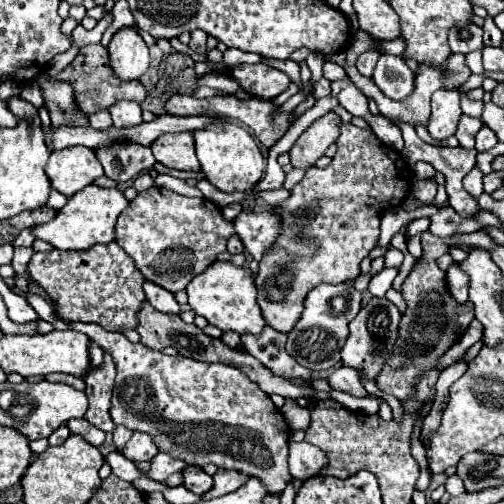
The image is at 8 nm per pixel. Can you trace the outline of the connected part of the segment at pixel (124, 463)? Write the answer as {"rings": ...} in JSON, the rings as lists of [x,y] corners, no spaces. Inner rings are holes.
{"rings":[[[119,451],[109,453],[105,459],[107,459],[107,463],[111,465],[111,471],[113,471],[119,479],[123,479],[123,481],[129,481],[129,483],[131,483],[131,481],[135,481],[135,479],[147,475],[147,473],[143,473],[131,459],[119,455]]]}

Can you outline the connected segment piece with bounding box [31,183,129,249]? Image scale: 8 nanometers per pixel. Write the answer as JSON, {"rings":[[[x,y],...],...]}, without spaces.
{"rings":[[[91,183],[69,197],[67,205],[57,211],[51,223],[37,225],[31,229],[31,233],[35,239],[47,241],[57,249],[87,249],[97,243],[111,243],[115,239],[115,221],[127,205],[129,201],[119,189],[105,189]]]}

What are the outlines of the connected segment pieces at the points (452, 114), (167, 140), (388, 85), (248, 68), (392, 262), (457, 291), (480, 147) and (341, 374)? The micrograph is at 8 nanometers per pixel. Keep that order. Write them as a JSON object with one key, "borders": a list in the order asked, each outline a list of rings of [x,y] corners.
{"borders":[[[[439,89],[435,91],[431,99],[431,119],[427,123],[429,133],[435,139],[447,139],[455,135],[457,123],[461,117],[461,105],[459,105],[459,91],[457,89]]],[[[167,133],[153,141],[153,155],[159,163],[181,169],[181,171],[199,171],[199,161],[195,155],[195,143],[191,133]]],[[[381,55],[373,81],[393,101],[403,101],[415,91],[415,73],[407,67],[403,57],[395,55]]],[[[241,63],[241,65],[229,67],[227,73],[251,97],[259,97],[259,99],[267,99],[267,101],[281,95],[291,83],[283,71],[273,69],[265,63],[255,63],[255,65]]],[[[390,245],[384,259],[385,267],[397,267],[399,269],[402,265],[404,255],[401,251]]],[[[453,263],[449,269],[447,269],[447,283],[451,285],[451,295],[455,295],[455,299],[459,303],[465,303],[467,301],[467,289],[469,289],[469,279],[463,271],[459,271],[457,263]]],[[[481,127],[475,141],[477,141],[477,143],[475,143],[475,149],[477,149],[477,151],[487,151],[487,149],[491,149],[491,147],[497,143],[497,135],[495,135],[495,131],[491,131],[489,127]]],[[[337,367],[331,377],[329,377],[329,384],[331,388],[343,393],[349,393],[349,395],[355,395],[355,397],[363,397],[367,391],[363,389],[359,377],[357,377],[357,371],[353,367]]]]}

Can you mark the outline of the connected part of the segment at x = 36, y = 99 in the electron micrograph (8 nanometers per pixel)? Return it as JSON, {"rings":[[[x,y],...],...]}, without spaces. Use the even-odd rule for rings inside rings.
{"rings":[[[36,81],[24,84],[20,97],[33,103],[35,107],[40,108],[44,105],[44,99]]]}

